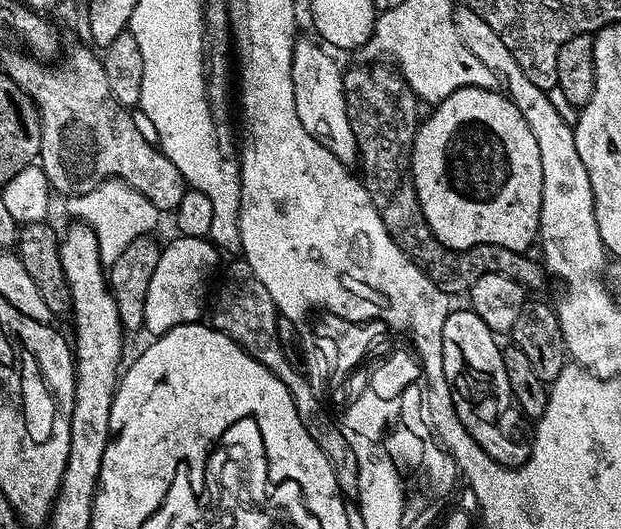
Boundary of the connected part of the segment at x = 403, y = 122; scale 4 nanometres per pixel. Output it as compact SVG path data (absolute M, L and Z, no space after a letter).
M368 64L344 70L344 95L350 128L354 128L358 170L386 232L449 296L471 291L482 276L497 274L510 276L525 291L540 290L544 286L546 271L539 261L527 258L527 253L502 248L498 244L478 244L468 250L452 250L443 246L430 232L426 216L418 204L418 192L412 179L412 145L416 139L416 106L418 99L408 87L408 80L399 69L391 70L388 64Z

